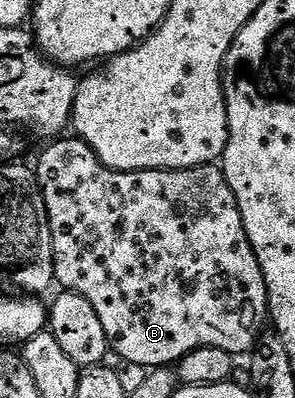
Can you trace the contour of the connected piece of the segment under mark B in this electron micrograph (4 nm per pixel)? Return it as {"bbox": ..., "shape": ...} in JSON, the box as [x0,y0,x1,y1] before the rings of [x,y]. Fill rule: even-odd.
{"bbox":[37,136,269,368],"shape":[[[78,136],[60,137],[52,141],[51,146],[39,158],[37,173],[39,187],[45,200],[45,208],[51,225],[53,240],[53,260],[55,261],[55,282],[63,285],[64,291],[85,296],[89,304],[93,304],[97,317],[105,328],[108,347],[115,350],[124,359],[124,363],[148,368],[167,368],[177,364],[189,352],[197,348],[221,348],[226,354],[238,356],[254,351],[261,335],[264,333],[263,321],[269,318],[267,309],[267,289],[265,276],[261,272],[261,264],[249,244],[249,236],[245,232],[245,224],[241,220],[241,208],[237,208],[237,196],[233,196],[233,188],[229,188],[229,180],[225,180],[222,169],[218,165],[194,166],[184,170],[114,170],[103,166],[101,160]]]}

